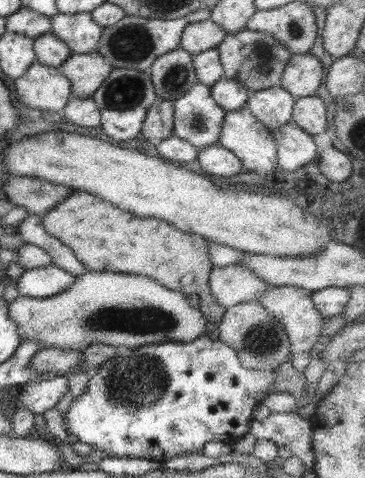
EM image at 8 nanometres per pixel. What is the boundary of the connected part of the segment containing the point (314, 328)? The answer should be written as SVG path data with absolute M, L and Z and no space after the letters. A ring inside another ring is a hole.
M293 286L273 287L261 291L254 297L256 301L267 313L284 326L286 336L289 340L289 363L295 369L304 371L309 363L309 351L320 335L320 329L325 319L315 309L311 299L312 292Z

